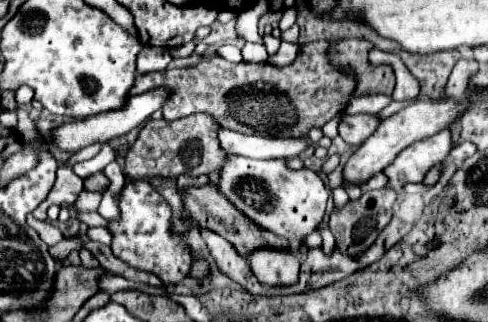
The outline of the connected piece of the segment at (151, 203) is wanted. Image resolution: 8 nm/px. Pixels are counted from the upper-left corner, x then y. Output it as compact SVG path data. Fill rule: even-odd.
M131 181L123 187L123 195L119 201L119 221L109 221L109 229L113 231L111 251L121 261L129 263L135 269L151 271L159 275L167 285L177 283L189 271L191 265L191 249L179 237L175 237L169 229L171 207L165 199L149 185L149 181Z

